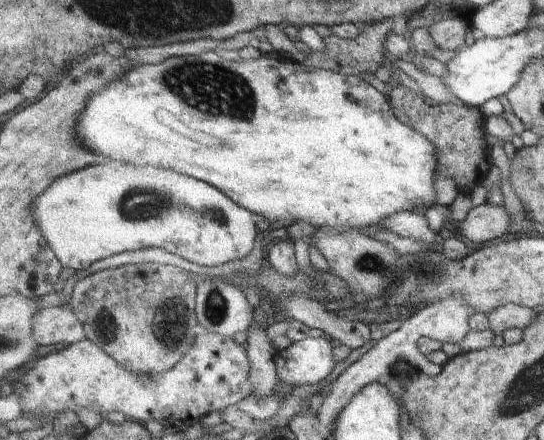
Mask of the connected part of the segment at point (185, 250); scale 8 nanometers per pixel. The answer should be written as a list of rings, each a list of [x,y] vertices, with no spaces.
[[[111,161],[109,165],[101,165],[101,167],[87,167],[83,171],[77,171],[73,175],[61,177],[57,179],[57,183],[53,183],[47,191],[43,192],[41,199],[37,201],[37,219],[45,237],[49,240],[51,247],[56,251],[56,256],[61,260],[64,267],[73,268],[78,275],[86,270],[95,262],[125,253],[136,252],[147,248],[163,248],[169,253],[177,254],[183,259],[189,260],[194,264],[202,266],[217,267],[227,262],[236,262],[249,257],[254,249],[262,242],[255,227],[255,214],[245,209],[240,203],[229,199],[229,195],[225,195],[223,191],[219,191],[217,187],[203,183],[199,179],[193,179],[189,175],[181,175],[175,173],[171,169],[157,169],[157,167],[135,167],[129,163],[119,163],[119,161]]]

